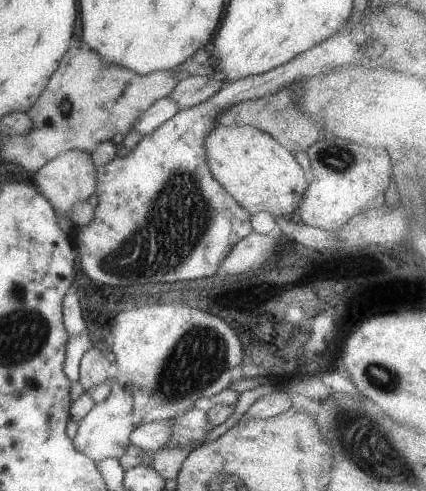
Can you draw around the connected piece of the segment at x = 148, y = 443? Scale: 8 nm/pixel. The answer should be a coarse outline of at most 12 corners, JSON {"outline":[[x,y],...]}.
{"outline":[[171,422],[140,424],[131,431],[130,444],[157,452],[169,442]]}

